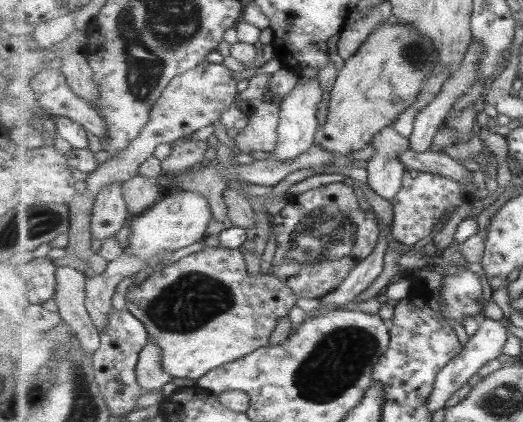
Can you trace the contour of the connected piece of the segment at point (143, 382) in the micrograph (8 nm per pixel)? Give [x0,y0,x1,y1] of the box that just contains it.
[137,341,173,393]

